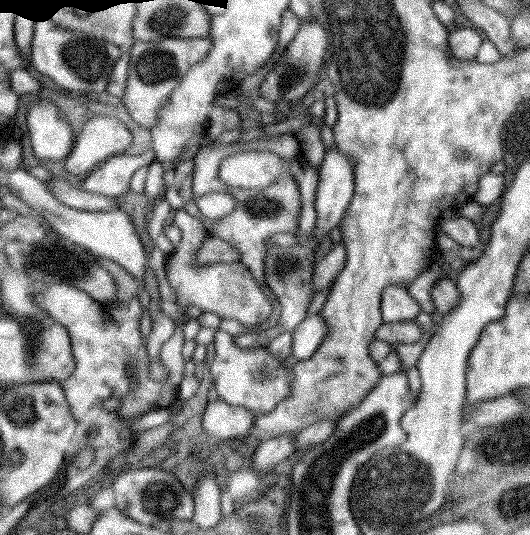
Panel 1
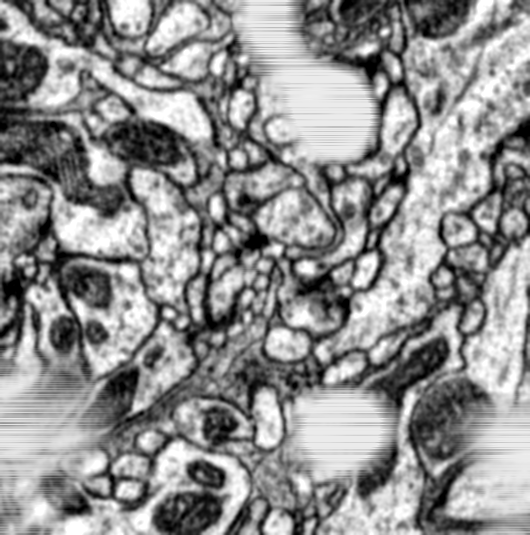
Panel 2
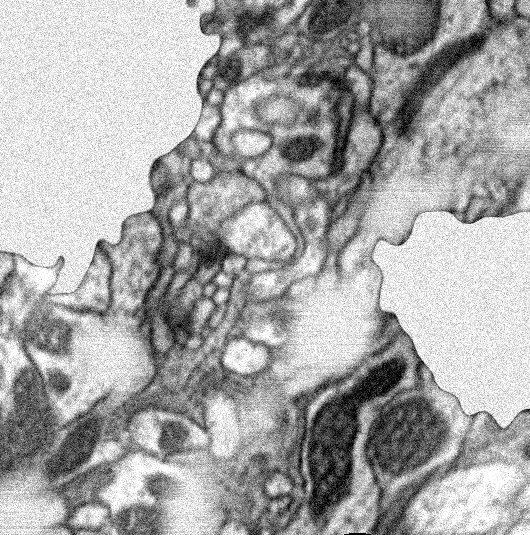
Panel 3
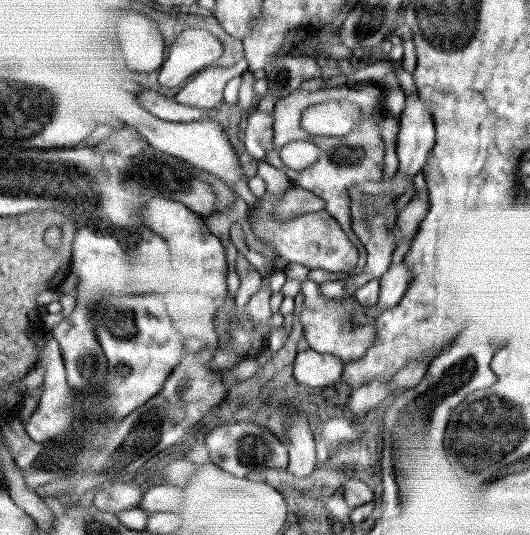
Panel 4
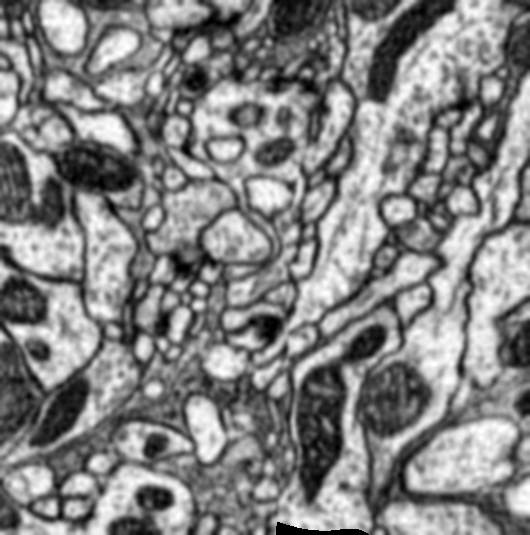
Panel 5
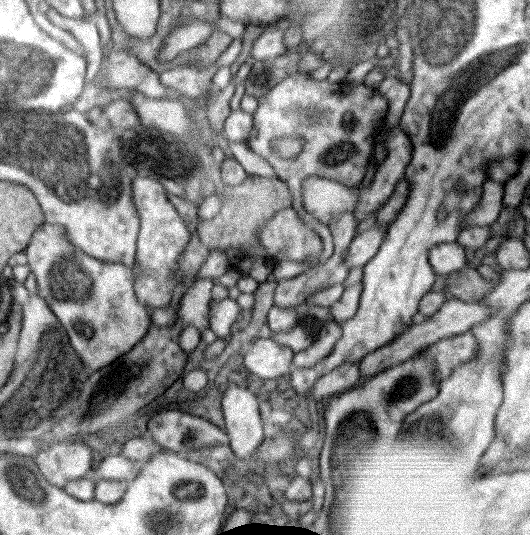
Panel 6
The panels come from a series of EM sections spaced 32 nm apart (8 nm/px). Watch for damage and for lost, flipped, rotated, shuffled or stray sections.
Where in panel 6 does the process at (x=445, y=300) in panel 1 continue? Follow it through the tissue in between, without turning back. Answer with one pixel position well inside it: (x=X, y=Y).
(x=513, y=255)

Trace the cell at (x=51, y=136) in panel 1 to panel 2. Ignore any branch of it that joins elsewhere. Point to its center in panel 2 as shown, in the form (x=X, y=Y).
(x=131, y=12)

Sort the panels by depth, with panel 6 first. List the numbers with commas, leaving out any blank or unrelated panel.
6, 5, 3, 2, 4, 1

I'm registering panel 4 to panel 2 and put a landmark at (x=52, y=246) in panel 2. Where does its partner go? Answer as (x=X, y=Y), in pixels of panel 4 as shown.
(x=76, y=282)

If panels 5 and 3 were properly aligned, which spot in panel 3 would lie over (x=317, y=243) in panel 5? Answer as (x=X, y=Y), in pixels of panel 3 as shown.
(x=336, y=277)

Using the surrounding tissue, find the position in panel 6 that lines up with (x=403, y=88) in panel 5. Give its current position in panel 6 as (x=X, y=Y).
(x=462, y=138)

